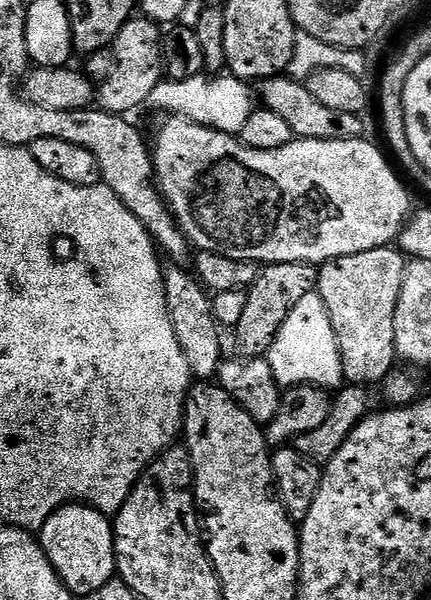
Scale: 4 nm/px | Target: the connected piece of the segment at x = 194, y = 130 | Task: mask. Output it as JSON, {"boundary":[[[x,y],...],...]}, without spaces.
{"boundary":[[[168,116],[165,118],[168,119],[156,130],[156,139],[153,141],[151,139],[150,142],[154,177],[156,185],[160,188],[160,195],[164,197],[164,203],[170,207],[177,226],[184,233],[185,239],[197,251],[209,250],[218,256],[226,256],[230,260],[242,260],[243,262],[255,262],[257,264],[274,262],[323,264],[342,256],[354,256],[358,252],[370,252],[370,248],[392,246],[399,239],[400,231],[404,229],[404,223],[410,217],[413,206],[411,200],[408,199],[407,188],[400,183],[401,175],[399,173],[396,175],[392,171],[393,163],[391,161],[388,163],[384,159],[383,152],[374,143],[364,142],[363,137],[351,138],[350,140],[296,138],[285,146],[257,148],[245,146],[239,137],[211,130],[208,126],[199,126],[196,122],[191,122],[189,118],[183,116]]]}

